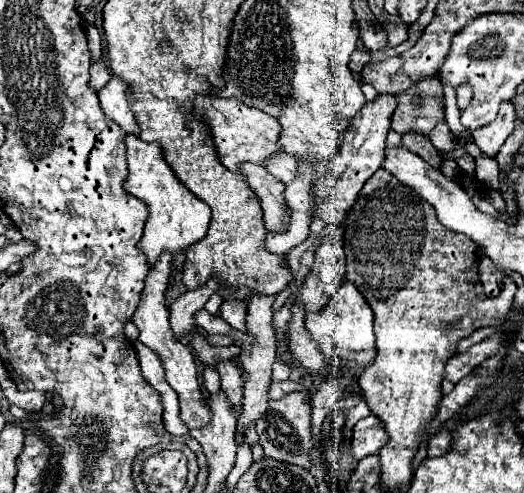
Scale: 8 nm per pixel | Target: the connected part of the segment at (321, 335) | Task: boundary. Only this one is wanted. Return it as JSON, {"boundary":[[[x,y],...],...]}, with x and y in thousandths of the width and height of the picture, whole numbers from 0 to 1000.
{"boundary":[[[653,570],[641,598],[611,627],[584,639],[584,667],[592,671],[595,688],[603,692],[611,716],[630,732],[649,732],[653,744],[660,736],[698,740],[714,728],[714,631],[706,627],[695,598],[672,570]]]}

